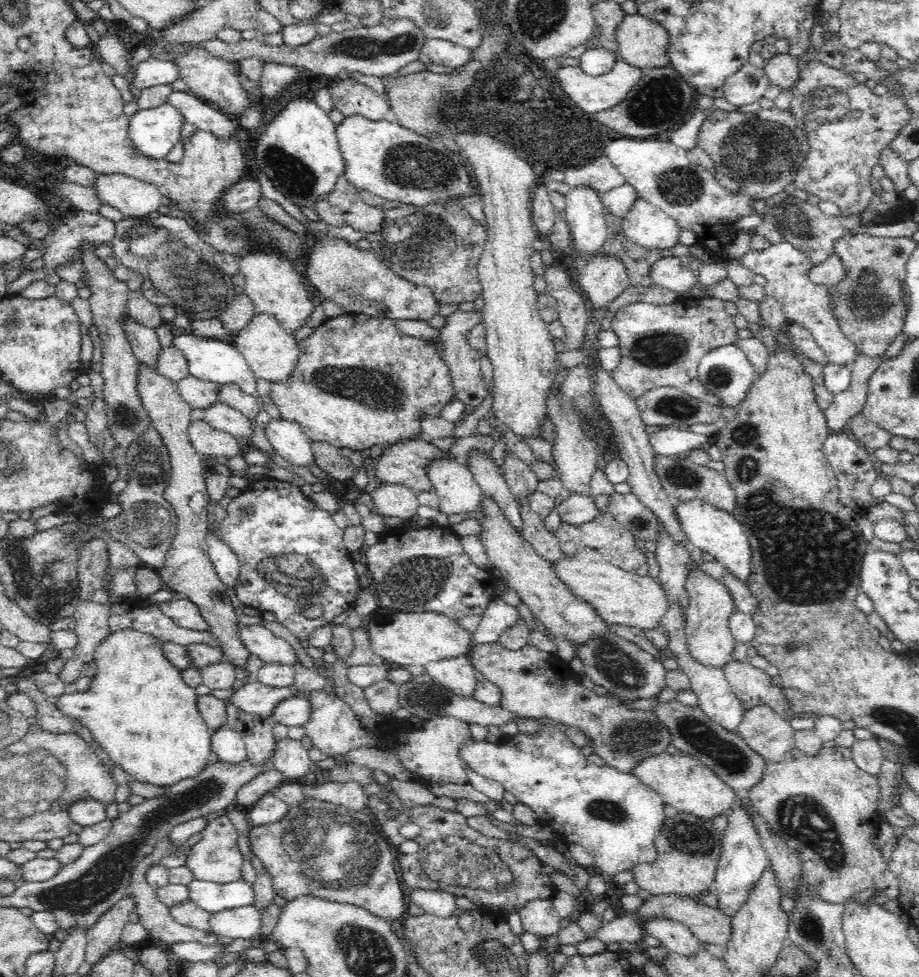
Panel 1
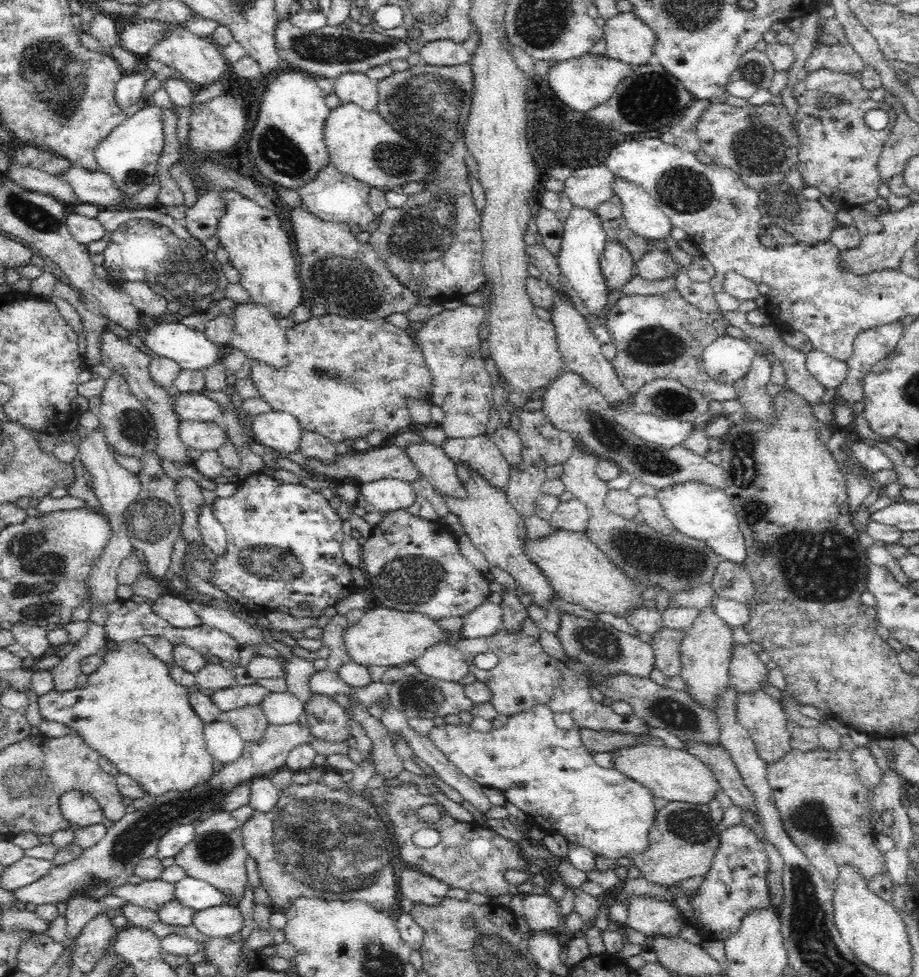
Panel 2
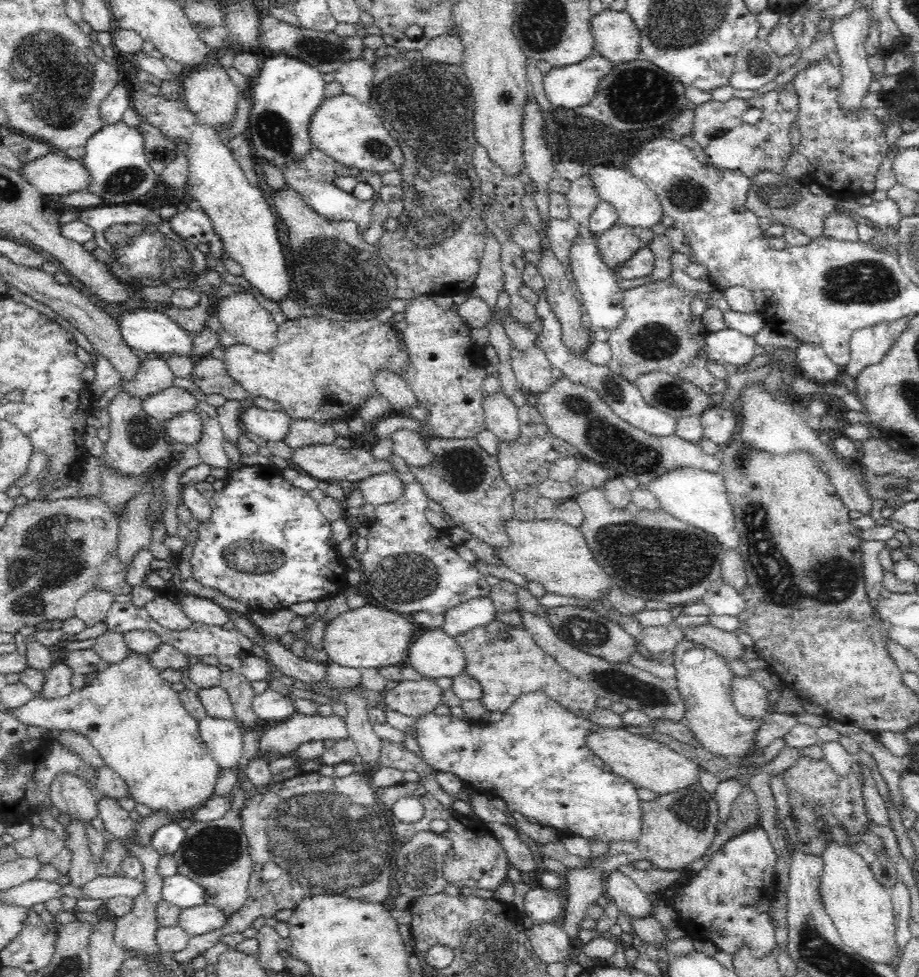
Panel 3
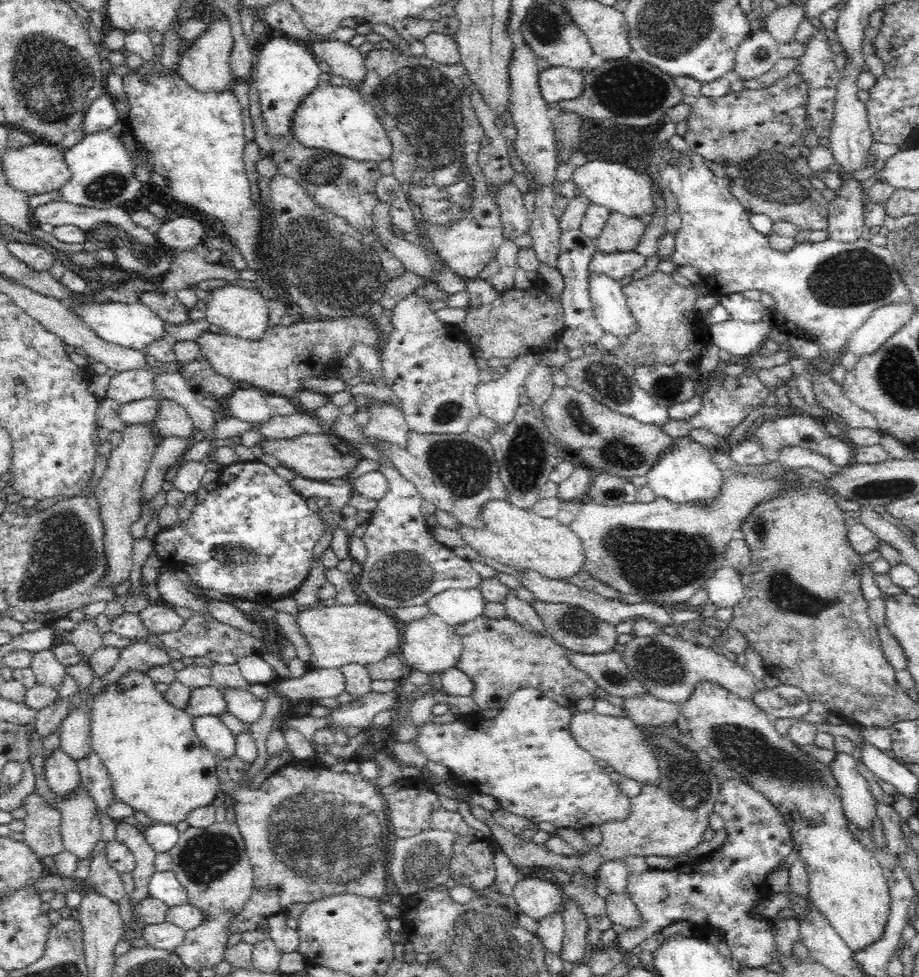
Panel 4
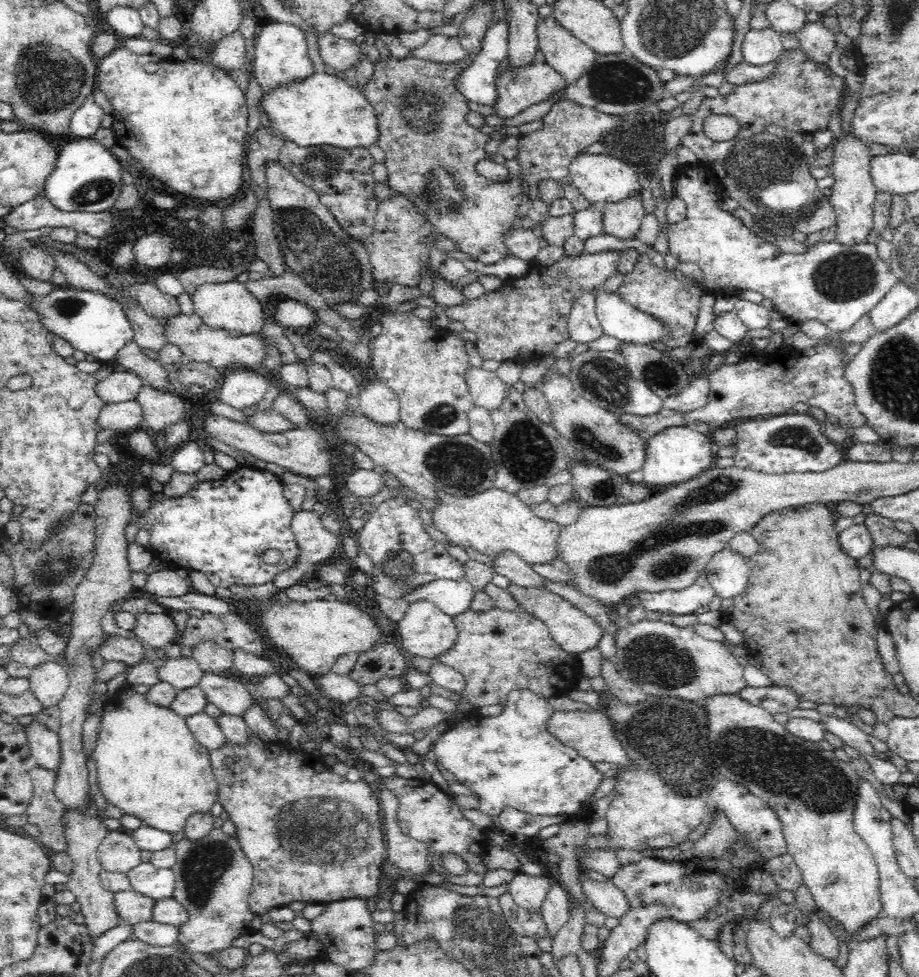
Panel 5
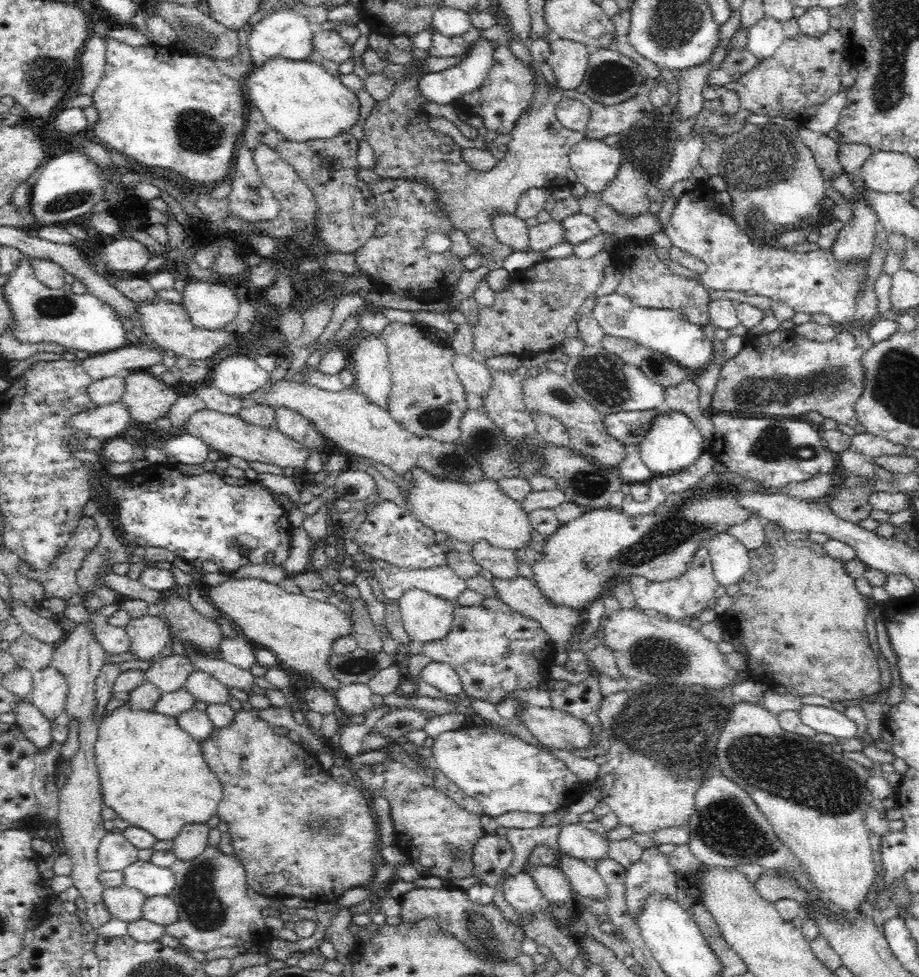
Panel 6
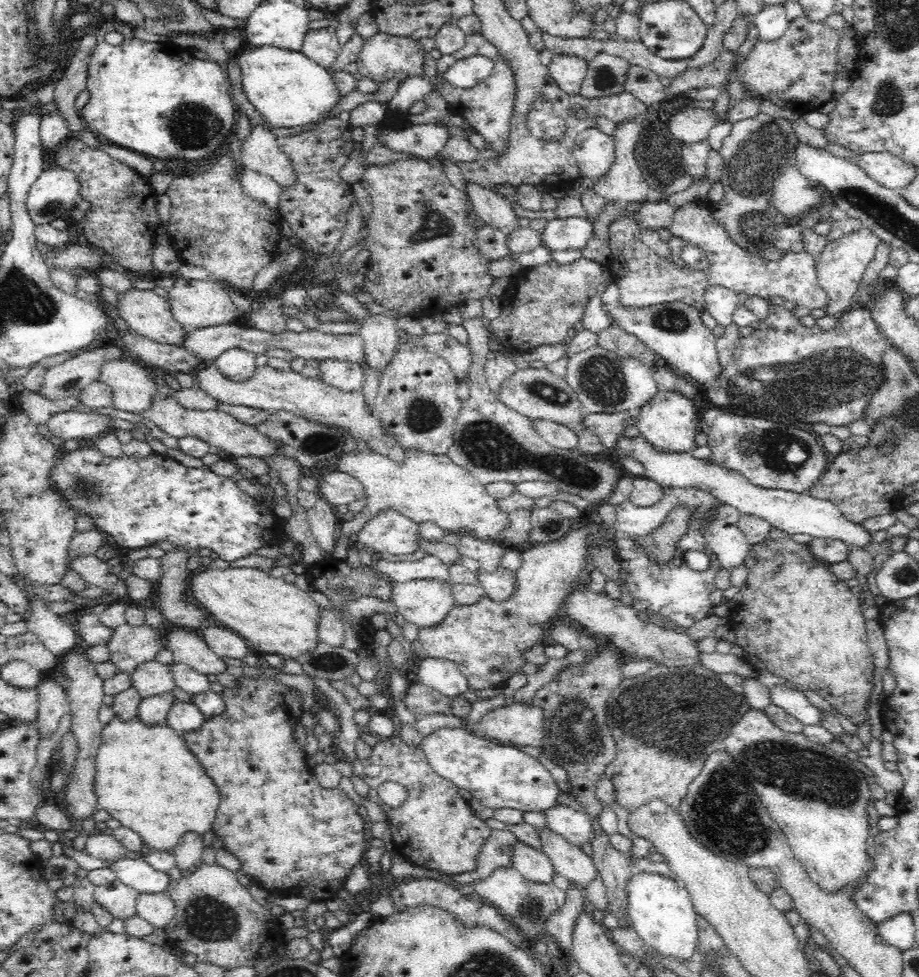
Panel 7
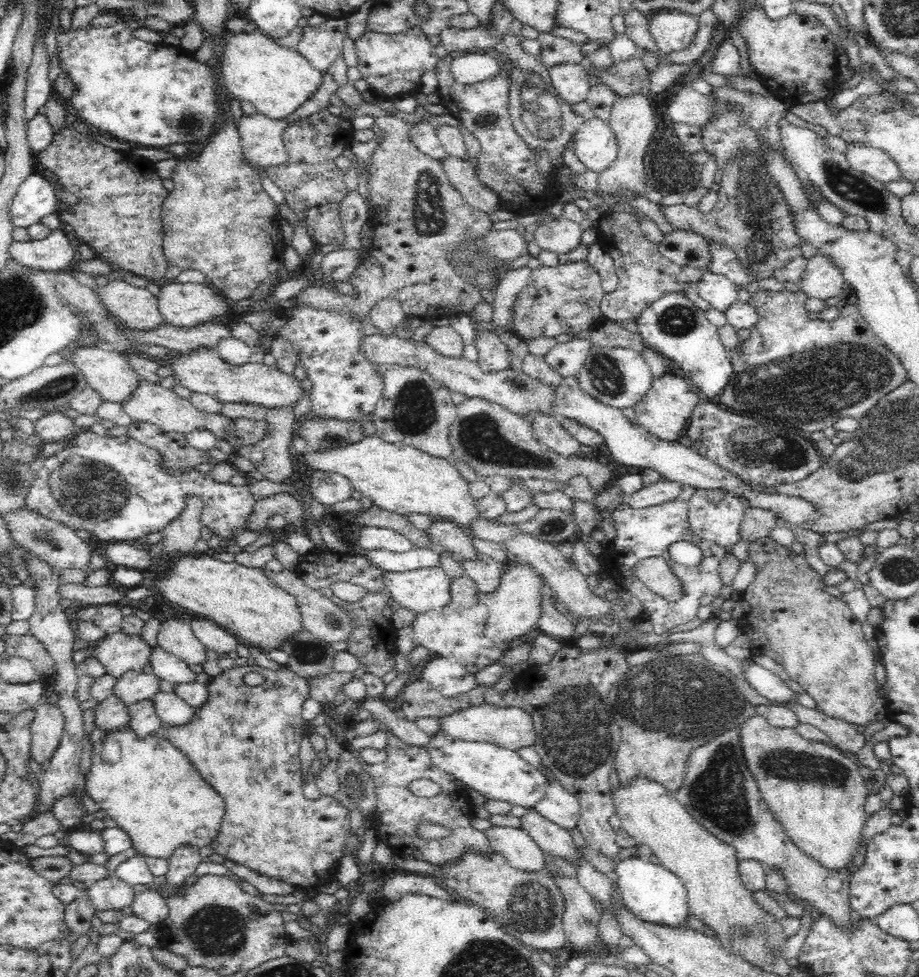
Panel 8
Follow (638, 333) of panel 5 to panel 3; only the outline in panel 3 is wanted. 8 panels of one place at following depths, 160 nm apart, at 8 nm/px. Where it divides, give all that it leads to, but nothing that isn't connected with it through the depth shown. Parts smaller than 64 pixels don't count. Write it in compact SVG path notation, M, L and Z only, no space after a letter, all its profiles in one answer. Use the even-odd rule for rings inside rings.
M579 224L578 226L578 236L571 241L570 244L570 269L568 270L571 274L574 285L580 296L581 304L584 306L589 321L591 322L591 328L594 332L602 331L609 332L612 328L616 328L618 324L622 324L623 320L623 304L622 297L623 291L619 288L619 280L616 279L616 275L611 271L611 268L603 261L600 256L598 247L596 247L597 242L594 241L596 237L592 232L589 231L586 224Z

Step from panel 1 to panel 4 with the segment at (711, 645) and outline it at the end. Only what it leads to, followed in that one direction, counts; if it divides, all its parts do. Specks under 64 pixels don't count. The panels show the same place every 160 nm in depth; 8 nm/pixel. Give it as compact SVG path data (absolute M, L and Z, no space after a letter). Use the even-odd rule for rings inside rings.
M699 683L688 701L683 715L689 726L692 740L697 742L703 755L713 761L726 763L730 771L743 777L754 790L766 796L785 816L785 823L791 832L793 846L799 850L799 858L806 864L809 880L809 895L812 905L818 909L842 937L842 940L854 951L864 950L879 941L884 932L891 910L891 894L886 870L873 858L869 848L860 843L848 829L847 816L840 795L841 788L830 763L822 763L809 756L802 747L790 737L776 731L769 714L754 705L752 700L743 700L726 691L718 684Z

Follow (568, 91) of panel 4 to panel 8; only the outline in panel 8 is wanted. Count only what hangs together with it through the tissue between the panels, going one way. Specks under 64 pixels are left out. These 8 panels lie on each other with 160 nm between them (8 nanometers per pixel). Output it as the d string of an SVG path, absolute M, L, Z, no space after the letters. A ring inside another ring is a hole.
M499 47L472 48L471 52L488 54L499 62L496 76L481 80L474 84L456 82L451 71L451 60L455 55L448 54L439 58L432 75L436 77L436 90L441 96L441 104L448 109L449 114L463 123L464 128L474 134L482 150L474 158L478 183L488 186L488 191L500 199L504 210L519 215L537 212L543 207L552 206L557 202L557 195L565 189L566 182L560 181L555 173L546 178L538 170L535 154L514 129L513 120L509 113L509 87L513 75L513 63L509 62L506 54L502 56Z

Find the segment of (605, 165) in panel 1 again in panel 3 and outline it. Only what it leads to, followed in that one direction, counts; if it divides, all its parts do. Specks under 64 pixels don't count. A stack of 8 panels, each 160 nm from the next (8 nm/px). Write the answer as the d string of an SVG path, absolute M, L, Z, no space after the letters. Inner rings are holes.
M586 172L571 182L570 191L566 196L569 201L570 221L576 225L586 224L601 202L600 195L594 189L592 179Z

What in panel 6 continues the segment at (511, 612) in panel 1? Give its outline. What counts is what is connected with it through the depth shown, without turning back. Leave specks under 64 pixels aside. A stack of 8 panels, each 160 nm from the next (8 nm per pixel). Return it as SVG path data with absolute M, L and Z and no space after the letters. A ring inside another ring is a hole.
M374 559L371 567L376 575L374 585L383 600L397 600L403 592L418 588L458 606L456 599L467 587L465 580L444 564L430 568L398 568L382 559Z

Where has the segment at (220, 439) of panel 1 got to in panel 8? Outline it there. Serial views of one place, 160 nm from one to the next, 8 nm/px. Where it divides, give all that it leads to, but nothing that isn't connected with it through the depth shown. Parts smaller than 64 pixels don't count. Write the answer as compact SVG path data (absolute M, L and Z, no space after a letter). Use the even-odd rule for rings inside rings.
M103 345L78 347L69 360L104 401L122 404L141 378L122 353Z

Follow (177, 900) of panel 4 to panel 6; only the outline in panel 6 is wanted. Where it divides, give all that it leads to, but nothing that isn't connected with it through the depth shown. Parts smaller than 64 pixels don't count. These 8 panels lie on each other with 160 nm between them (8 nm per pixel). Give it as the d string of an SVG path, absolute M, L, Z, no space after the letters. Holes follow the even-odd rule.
M137 860L123 870L124 883L139 890L144 897L169 896L175 885L174 873L150 861Z

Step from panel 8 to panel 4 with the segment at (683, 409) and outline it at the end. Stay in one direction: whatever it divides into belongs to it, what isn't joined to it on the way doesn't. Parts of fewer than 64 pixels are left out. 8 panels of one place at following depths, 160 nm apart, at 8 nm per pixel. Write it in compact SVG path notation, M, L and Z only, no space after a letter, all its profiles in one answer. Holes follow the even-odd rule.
M690 435L674 439L674 444L667 448L647 472L647 485L656 493L657 498L666 498L674 503L710 504L720 492L724 478L722 471L712 461L713 451L694 441Z

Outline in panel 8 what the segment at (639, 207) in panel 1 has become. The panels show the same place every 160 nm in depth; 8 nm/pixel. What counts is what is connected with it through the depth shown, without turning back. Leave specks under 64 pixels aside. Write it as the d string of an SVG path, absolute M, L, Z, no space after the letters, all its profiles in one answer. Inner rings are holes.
M598 117L586 119L582 123L582 126L575 134L574 145L576 145L576 156L578 159L581 160L587 170L595 173L602 173L618 157L619 142L614 135L614 131L612 131L608 122Z

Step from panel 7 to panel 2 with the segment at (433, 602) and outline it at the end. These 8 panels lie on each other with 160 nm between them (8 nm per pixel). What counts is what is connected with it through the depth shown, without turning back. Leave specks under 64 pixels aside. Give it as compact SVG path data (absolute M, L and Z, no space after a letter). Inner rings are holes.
M440 644L436 648L430 648L422 654L421 659L414 660L413 665L431 679L444 682L458 683L470 672L462 652L451 644Z

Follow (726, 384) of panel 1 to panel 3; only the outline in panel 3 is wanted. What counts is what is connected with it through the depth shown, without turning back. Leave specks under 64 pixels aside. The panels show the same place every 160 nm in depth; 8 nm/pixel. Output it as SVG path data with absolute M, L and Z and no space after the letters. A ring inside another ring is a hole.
M727 329L709 332L705 340L709 360L719 364L733 364L734 370L748 364L760 351L754 336L746 336L739 330Z

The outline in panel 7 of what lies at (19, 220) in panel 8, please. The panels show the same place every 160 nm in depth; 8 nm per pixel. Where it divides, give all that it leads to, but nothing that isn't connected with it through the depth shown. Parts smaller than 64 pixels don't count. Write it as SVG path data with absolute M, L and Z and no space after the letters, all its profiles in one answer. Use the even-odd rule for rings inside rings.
M58 167L44 170L30 186L26 211L35 226L50 224L56 219L71 220L71 212L83 200L80 181L72 171Z

